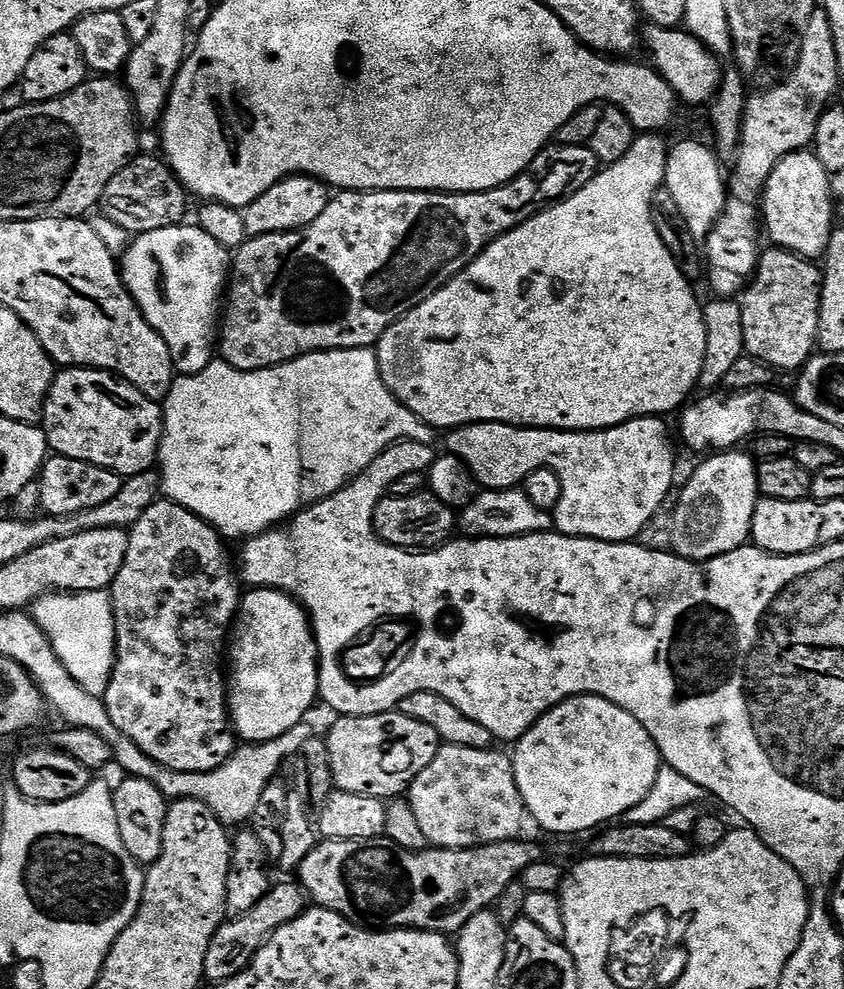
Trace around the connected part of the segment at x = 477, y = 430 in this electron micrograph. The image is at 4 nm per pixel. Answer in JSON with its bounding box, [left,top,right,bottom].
[447,416,676,544]

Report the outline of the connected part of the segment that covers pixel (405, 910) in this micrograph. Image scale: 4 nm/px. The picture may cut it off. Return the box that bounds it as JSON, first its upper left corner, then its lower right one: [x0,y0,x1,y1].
[298,838,542,934]

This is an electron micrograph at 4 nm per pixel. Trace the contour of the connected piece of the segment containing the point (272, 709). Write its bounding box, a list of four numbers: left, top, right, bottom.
[228,588,320,744]

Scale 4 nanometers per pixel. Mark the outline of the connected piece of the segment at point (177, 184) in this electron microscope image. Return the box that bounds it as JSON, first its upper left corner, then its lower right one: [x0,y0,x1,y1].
[100,155,189,234]

